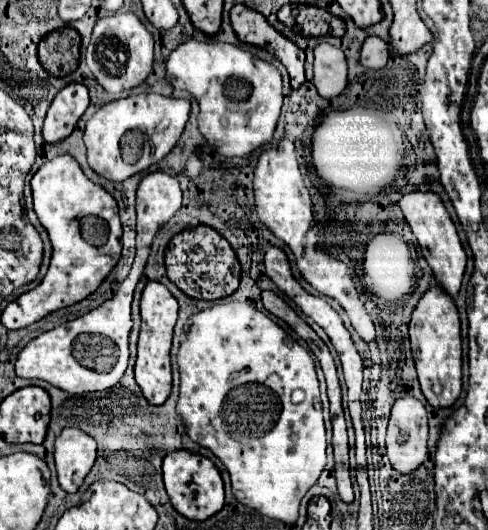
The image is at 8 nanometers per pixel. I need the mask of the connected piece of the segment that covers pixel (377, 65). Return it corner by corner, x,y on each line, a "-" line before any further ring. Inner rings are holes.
368,36
364,40
362,56
360,56
362,66
372,68
372,70
380,70
386,66
388,58
390,58
390,46
386,40
382,40
378,36

